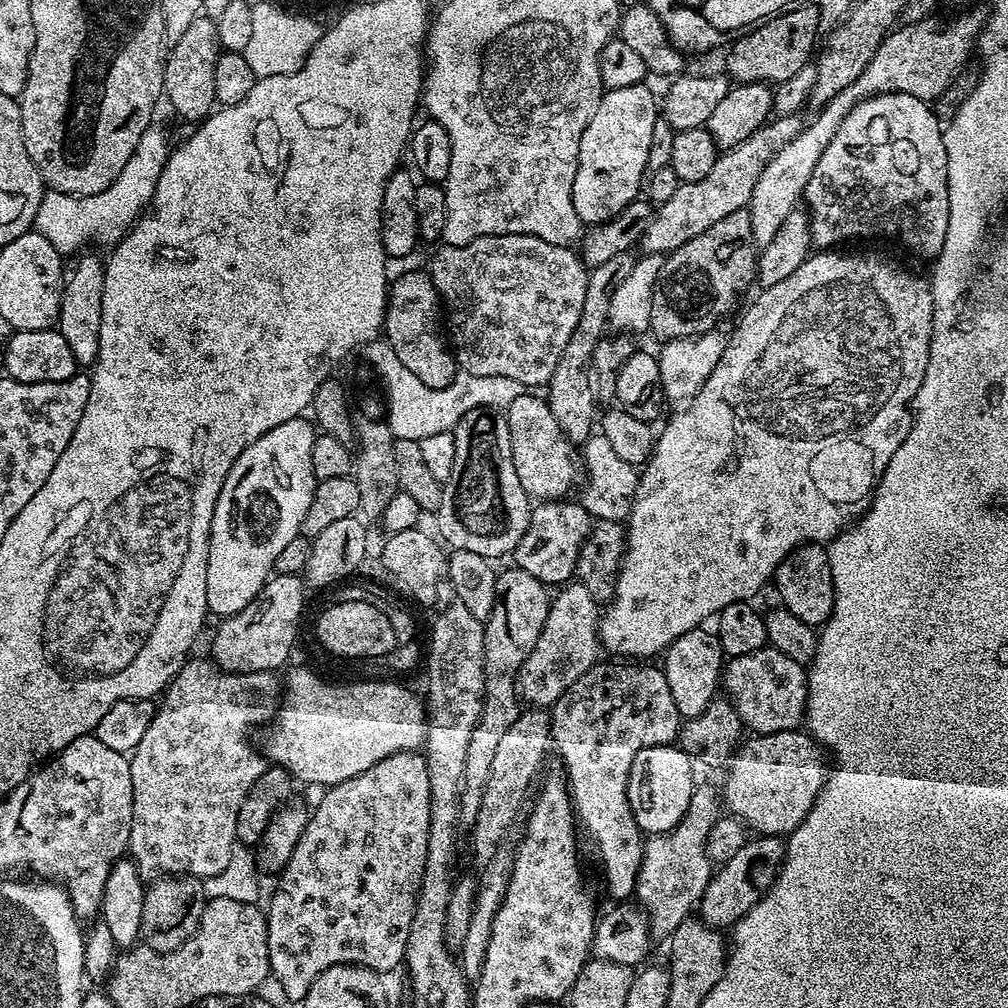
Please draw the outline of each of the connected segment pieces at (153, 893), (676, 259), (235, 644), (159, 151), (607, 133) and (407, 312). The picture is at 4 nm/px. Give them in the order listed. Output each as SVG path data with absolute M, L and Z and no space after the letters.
M161 875L147 885L142 906L140 940L155 952L178 950L198 930L206 903L205 885L194 876Z
M744 210L726 214L722 222L714 222L714 226L698 234L698 238L690 238L690 242L678 246L678 250L667 253L653 286L651 334L667 342L713 331L719 325L716 323L735 306L740 287L753 283L757 255L750 218Z
M273 575L262 590L238 614L223 617L212 640L211 659L223 672L276 672L288 660L296 635L300 632L300 615L304 612L306 584L300 576Z
M149 126L147 130L143 132L142 135L138 138L138 146L134 146L134 154L130 154L130 158L126 161L126 166L122 166L122 174L118 174L118 178L114 178L114 182L110 182L110 186L106 186L106 190L102 190L98 194L93 196L71 196L70 194L62 194L61 192L53 192L51 190L45 191L42 202L38 206L38 214L36 215L36 222L34 225L35 231L38 231L42 234L42 238L46 238L46 242L50 242L50 246L54 246L54 250L58 250L61 254L68 254L68 252L79 253L81 250L79 248L84 248L88 243L93 240L96 244L108 244L107 246L115 245L117 242L124 239L128 234L128 229L140 219L142 213L147 209L148 205L152 203L154 198L154 190L158 186L158 178L162 174L162 170L166 166L168 161L168 155L172 153L173 145L168 144L168 136L163 132L162 129L156 128L157 126Z
M647 83L634 86L610 88L605 91L598 102L598 110L590 118L586 130L582 134L582 142L578 150L578 170L574 174L574 210L578 214L581 225L591 226L613 220L618 213L634 199L641 195L642 185L648 172L647 162L653 155L652 135L658 124L658 100L652 97Z
M427 271L402 274L391 281L382 332L394 354L398 354L398 362L402 362L402 366L406 366L414 378L419 378L431 388L444 388L452 383L458 365L442 327L440 295Z

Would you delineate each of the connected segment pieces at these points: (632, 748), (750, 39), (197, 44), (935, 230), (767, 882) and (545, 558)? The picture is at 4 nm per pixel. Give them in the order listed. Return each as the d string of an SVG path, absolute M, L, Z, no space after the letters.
M597 662L593 664L588 675L583 676L581 680L574 686L570 686L561 694L552 705L550 715L552 715L552 736L551 743L560 751L560 756L564 759L564 764L568 767L567 781L570 783L570 795L574 805L574 811L579 824L586 835L592 839L592 844L596 847L596 852L600 855L600 860L604 863L604 880L608 883L608 892L616 899L616 902L624 902L627 896L631 897L636 890L637 876L640 873L640 864L644 858L644 841L640 828L634 822L634 814L630 810L630 802L628 801L628 779L630 778L630 766L634 766L634 758L638 758L638 754L642 749L649 748L655 744L671 744L679 737L682 725L682 717L678 706L674 706L674 698L670 695L670 685L666 683L663 667L656 666L651 668L648 662L616 662L620 664L603 664Z
M812 2L781 12L780 15L774 16L772 19L765 19L763 23L755 25L751 30L745 31L733 39L737 40L733 42L732 49L729 50L728 57L724 60L725 66L728 67L726 69L727 75L736 84L767 84L775 86L786 82L787 79L793 78L794 74L797 74L802 67L809 65L814 54L812 46L816 42L816 30L821 29L821 26L820 9Z
M203 14L196 16L178 38L167 49L164 57L164 96L172 103L172 108L184 120L203 122L217 107L214 94L214 66L222 49L218 42L218 30L213 17Z
M883 92L881 96L871 96L858 102L838 126L834 138L830 138L830 146L822 150L822 158L818 158L818 166L814 166L814 174L810 174L810 182L804 187L803 203L810 217L810 234L812 247L816 250L832 250L843 240L872 240L875 236L901 236L904 244L916 256L935 258L942 250L942 242L946 242L946 226L950 222L950 190L948 189L948 163L946 162L946 146L944 145L944 128L940 120L931 112L925 101L901 92Z
M760 836L749 839L734 858L713 871L712 880L706 886L704 897L698 905L699 919L717 930L731 929L775 884L785 859L786 844L781 837Z
M565 498L537 503L531 509L526 534L522 534L514 553L515 567L534 574L546 586L564 586L573 579L580 551L592 531L592 515L580 503L570 501Z

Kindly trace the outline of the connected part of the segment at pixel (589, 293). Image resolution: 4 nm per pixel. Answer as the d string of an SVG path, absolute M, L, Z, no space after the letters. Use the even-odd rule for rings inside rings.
M619 252L610 258L610 262L602 262L602 266L591 269L586 282L586 298L582 301L582 314L578 317L578 326L574 326L574 334L570 334L570 342L562 349L562 358L558 358L558 366L554 366L554 374L546 385L546 399L554 418L564 431L571 444L582 446L593 435L594 425L598 420L598 396L590 379L594 346L605 339L610 314L610 300L614 290L625 281L630 274L634 256L632 252Z

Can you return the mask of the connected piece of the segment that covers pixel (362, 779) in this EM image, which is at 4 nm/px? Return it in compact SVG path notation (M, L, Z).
M396 752L390 758L382 758L370 770L358 774L341 784L331 785L328 792L316 804L316 809L311 809L308 825L298 840L298 846L290 858L290 862L279 873L280 885L272 896L272 901L266 904L268 918L268 957L274 973L274 980L284 987L284 992L290 999L303 1002L314 982L326 970L339 964L359 964L371 972L385 974L392 972L396 967L404 964L404 951L410 938L410 922L414 922L416 913L416 895L420 892L422 874L426 866L426 850L428 849L428 831L430 830L430 774L428 762L423 755L411 752Z

